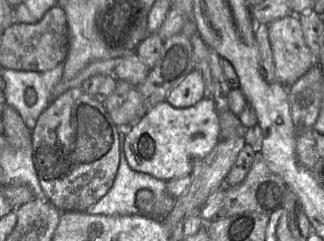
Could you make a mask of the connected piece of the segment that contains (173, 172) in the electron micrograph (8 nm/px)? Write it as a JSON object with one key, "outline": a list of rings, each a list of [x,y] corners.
{"outline":[[[203,97],[195,105],[186,108],[176,108],[167,101],[160,102],[137,123],[122,130],[122,148],[129,166],[134,171],[170,181],[190,175],[195,162],[213,150],[220,123],[214,100]]]}

